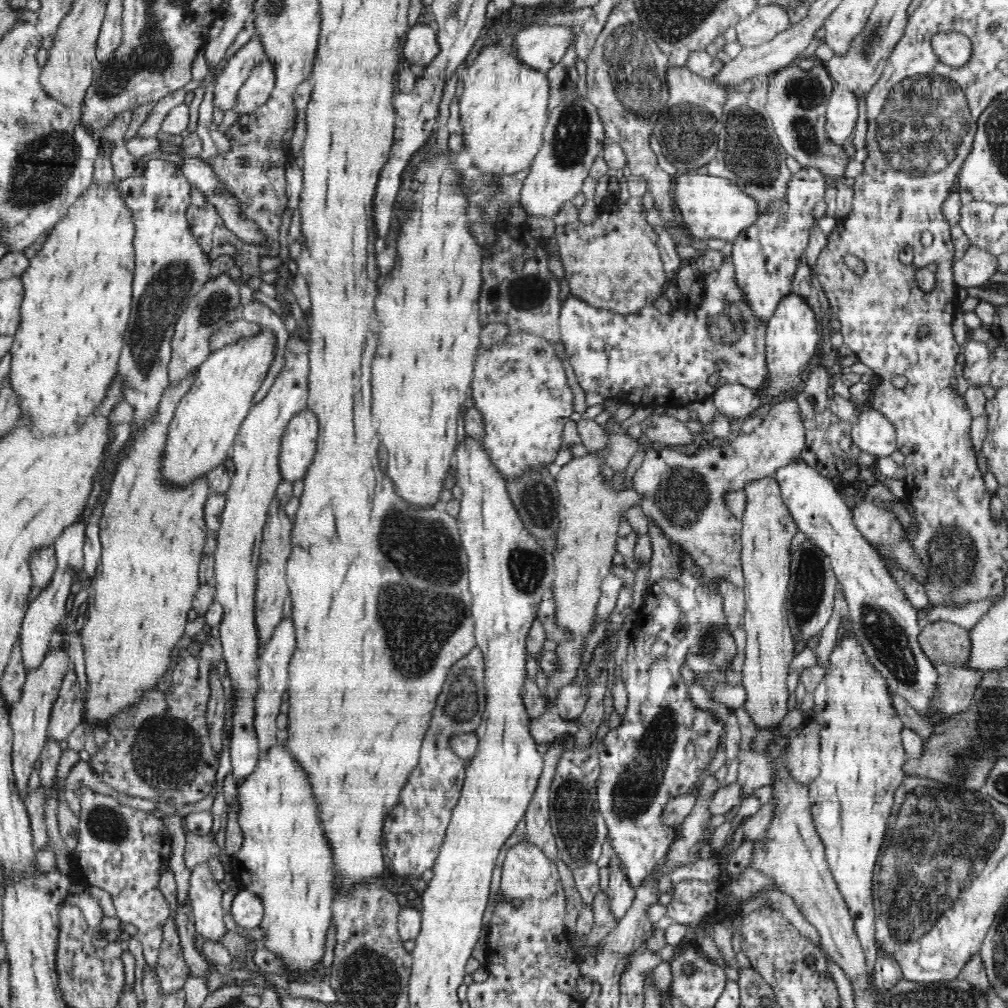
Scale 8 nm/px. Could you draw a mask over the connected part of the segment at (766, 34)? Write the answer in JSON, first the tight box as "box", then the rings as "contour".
{"box":[736,4,790,47],"contour":[[[777,4],[757,6],[744,20],[736,24],[738,44],[742,47],[760,46],[790,27],[785,9]]]}

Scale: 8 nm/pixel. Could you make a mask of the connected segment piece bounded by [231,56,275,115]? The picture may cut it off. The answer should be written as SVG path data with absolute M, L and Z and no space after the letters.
M264 56L252 68L249 77L238 91L234 106L231 108L238 114L252 114L270 98L275 87L275 70L269 58Z

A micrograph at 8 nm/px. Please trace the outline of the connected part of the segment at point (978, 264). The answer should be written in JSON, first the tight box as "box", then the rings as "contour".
{"box":[952,248,998,289],"contour":[[[970,248],[960,259],[952,263],[954,282],[958,288],[965,289],[973,286],[985,286],[990,282],[990,277],[998,271],[997,256],[987,250]]]}

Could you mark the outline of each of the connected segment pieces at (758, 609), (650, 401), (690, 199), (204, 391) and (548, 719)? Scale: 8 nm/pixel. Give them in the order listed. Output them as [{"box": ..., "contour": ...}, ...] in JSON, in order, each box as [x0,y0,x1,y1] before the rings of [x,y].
[{"box":[741,474,797,730],"contour":[[[774,474],[754,480],[752,484],[744,486],[744,493],[748,498],[748,505],[742,521],[741,532],[741,565],[744,573],[744,587],[746,608],[743,625],[746,633],[746,655],[743,665],[741,683],[746,690],[747,698],[743,704],[746,712],[752,718],[759,730],[778,728],[778,724],[788,714],[788,684],[786,678],[790,672],[790,662],[795,654],[795,641],[792,639],[790,627],[786,620],[786,594],[788,594],[788,582],[790,578],[790,540],[796,534],[797,526],[782,501],[780,487]]]},{"box":[560,256,768,409],"contour":[[[724,256],[721,266],[705,275],[703,281],[705,287],[701,300],[697,304],[683,304],[671,314],[663,314],[653,306],[646,306],[634,314],[618,314],[609,309],[596,309],[569,292],[560,306],[560,340],[584,393],[624,400],[636,407],[645,405],[668,409],[704,401],[724,384],[742,384],[762,392],[768,378],[765,355],[767,323],[752,313],[736,283],[733,258]]]},{"box":[673,172,759,241],"contour":[[[690,172],[677,174],[673,182],[673,202],[676,211],[680,215],[685,232],[692,238],[721,238],[733,241],[759,219],[759,203],[726,178]]]},{"box":[161,328,275,486],"contour":[[[265,328],[256,336],[244,336],[211,351],[170,421],[166,450],[161,458],[161,473],[166,482],[188,486],[230,457],[242,421],[250,414],[252,399],[272,366],[275,342],[274,332]]]},{"box":[529,711,579,744],"contour":[[[545,711],[539,719],[529,720],[529,731],[536,744],[552,743],[562,736],[573,736],[578,727],[579,718],[563,720],[555,711]]]}]

